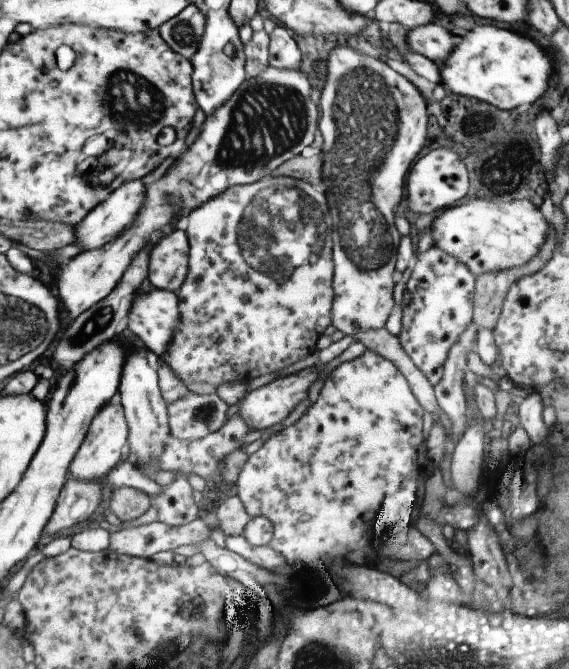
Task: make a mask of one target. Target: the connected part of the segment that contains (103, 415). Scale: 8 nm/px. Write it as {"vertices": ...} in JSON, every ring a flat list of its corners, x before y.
{"vertices":[[111,402,103,406,94,416,78,452,74,455,74,460,70,463,69,476,83,481,103,482,110,470,126,458,128,433,123,406]]}

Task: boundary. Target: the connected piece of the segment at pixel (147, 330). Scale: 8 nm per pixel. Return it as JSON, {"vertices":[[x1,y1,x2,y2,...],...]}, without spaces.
{"vertices":[[152,288,150,292,144,294,141,289,138,289,128,312,127,327,144,341,147,350,154,352,161,359,166,355,167,348,174,338,176,326,180,322,178,302,177,293,172,291]]}

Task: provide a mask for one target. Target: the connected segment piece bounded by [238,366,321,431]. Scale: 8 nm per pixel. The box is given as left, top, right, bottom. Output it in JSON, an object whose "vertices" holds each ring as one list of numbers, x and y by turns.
{"vertices":[[320,366,307,367,295,374,276,378,276,380,246,393,240,402,239,415,249,426,250,431,266,430,282,422,302,400,308,398,308,388,321,376]]}

